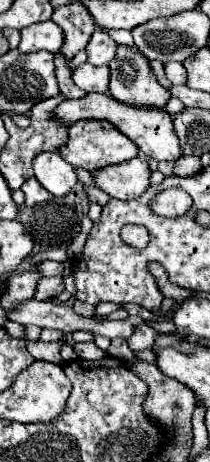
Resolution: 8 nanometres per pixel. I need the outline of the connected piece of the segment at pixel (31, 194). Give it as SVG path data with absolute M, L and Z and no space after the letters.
M28 178L24 184L22 184L22 192L24 192L24 198L26 198L26 206L36 206L36 204L42 204L46 200L52 198L50 192L44 192L44 188L40 188L40 184L36 184L36 178Z

